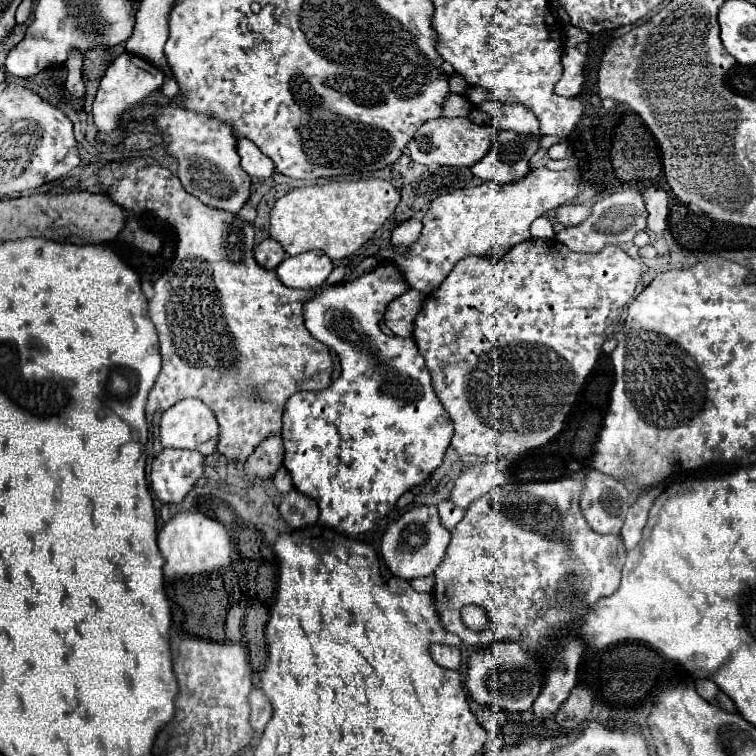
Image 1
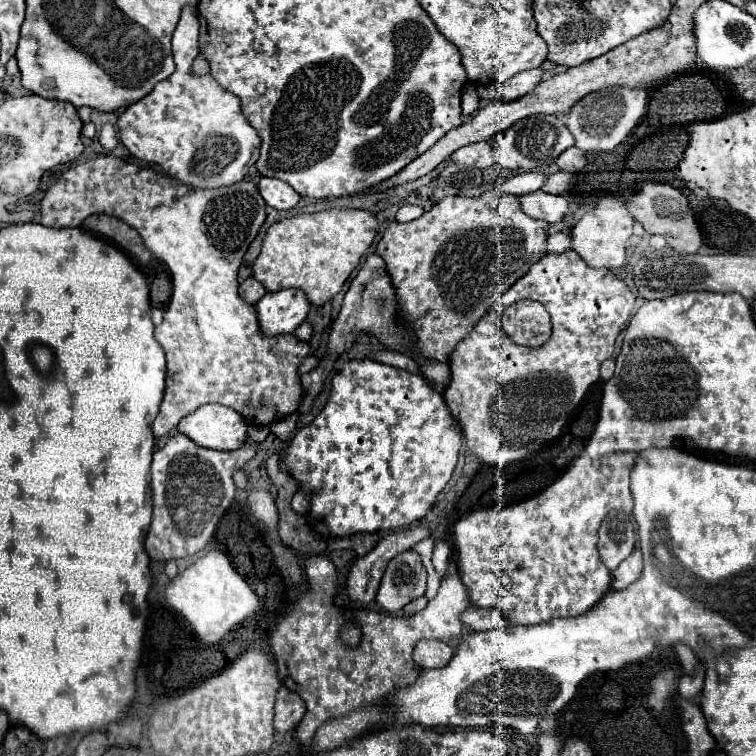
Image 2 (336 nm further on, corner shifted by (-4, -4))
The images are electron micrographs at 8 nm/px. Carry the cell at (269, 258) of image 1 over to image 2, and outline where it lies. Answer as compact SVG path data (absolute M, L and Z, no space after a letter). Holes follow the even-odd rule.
M249 277L249 279L245 279L245 281L239 285L239 295L241 295L247 303L255 305L255 303L265 295L265 287L263 287L257 279Z

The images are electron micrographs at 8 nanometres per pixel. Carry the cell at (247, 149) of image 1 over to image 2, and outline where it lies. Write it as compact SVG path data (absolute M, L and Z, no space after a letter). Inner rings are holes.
M261 177L259 191L261 191L263 199L267 201L267 205L271 205L273 209L279 209L279 211L293 209L301 199L299 193L291 185L287 185L281 179L275 179L275 177Z

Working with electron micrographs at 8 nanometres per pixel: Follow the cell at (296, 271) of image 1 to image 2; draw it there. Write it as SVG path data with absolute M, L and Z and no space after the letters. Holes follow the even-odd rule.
M285 289L265 293L255 305L257 321L265 337L279 337L293 333L309 313L309 301L299 289Z

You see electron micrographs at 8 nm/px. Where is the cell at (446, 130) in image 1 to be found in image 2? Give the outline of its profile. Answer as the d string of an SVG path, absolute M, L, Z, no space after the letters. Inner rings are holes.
M483 141L483 143L471 143L467 147L461 147L459 151L455 151L451 155L453 161L459 161L463 165L469 167L477 167L477 169L487 169L491 165L495 165L495 153L491 143Z

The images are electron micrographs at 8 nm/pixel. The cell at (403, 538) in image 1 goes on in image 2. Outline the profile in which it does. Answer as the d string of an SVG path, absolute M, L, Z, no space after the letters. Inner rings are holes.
M403 551L387 565L379 591L377 605L387 613L401 611L409 601L425 595L427 571L421 565L421 557L415 551ZM415 565L415 567L411 567Z

